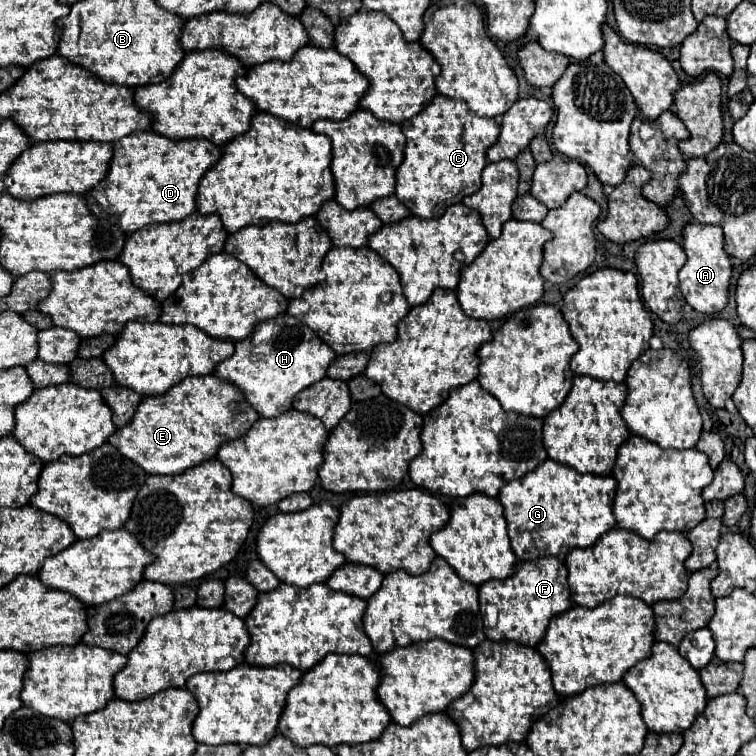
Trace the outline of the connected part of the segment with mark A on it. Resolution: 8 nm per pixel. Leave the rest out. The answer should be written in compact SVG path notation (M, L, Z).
M688 223L682 231L682 247L686 251L686 263L678 273L680 279L680 291L686 299L686 303L700 311L700 313L718 313L726 307L726 293L730 285L732 265L728 261L728 255L722 247L724 235L722 229L716 225L702 225L702 223Z

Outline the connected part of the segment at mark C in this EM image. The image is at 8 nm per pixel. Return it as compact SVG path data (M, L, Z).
M436 95L430 105L402 123L406 135L404 161L396 169L394 195L414 215L430 219L440 217L446 207L460 203L466 195L480 189L480 173L486 165L486 149L496 143L500 125L494 119L478 117L466 103Z

